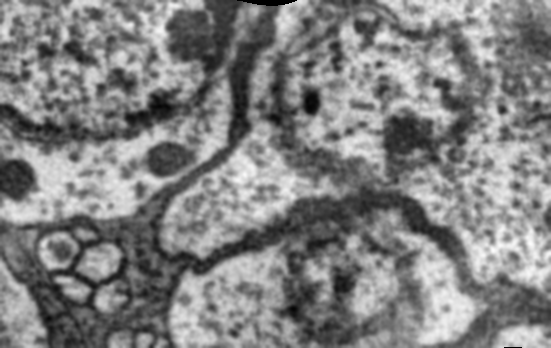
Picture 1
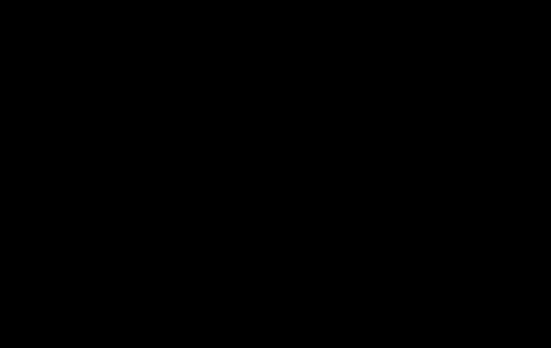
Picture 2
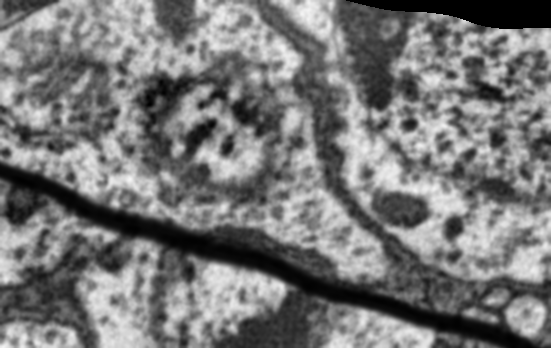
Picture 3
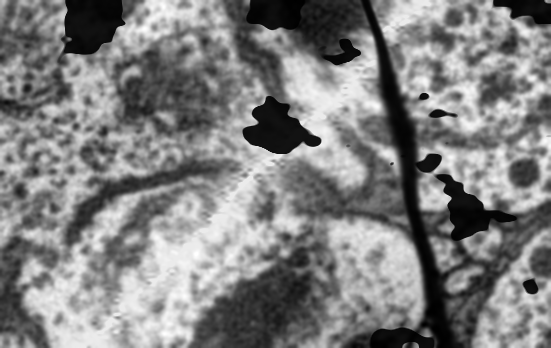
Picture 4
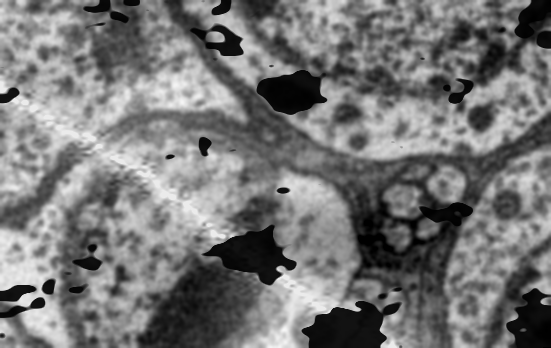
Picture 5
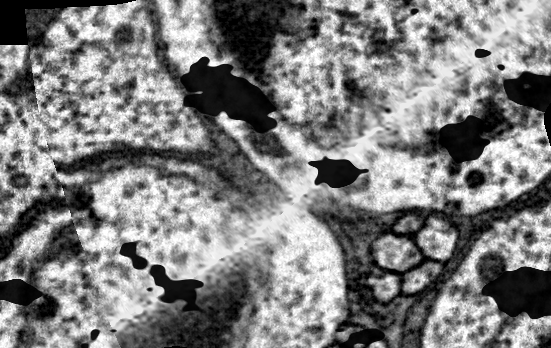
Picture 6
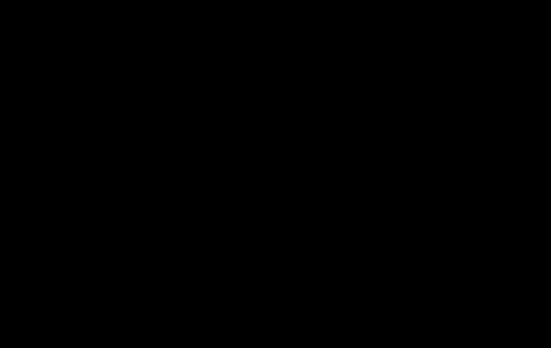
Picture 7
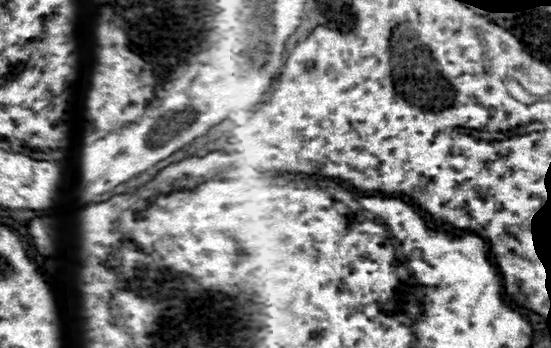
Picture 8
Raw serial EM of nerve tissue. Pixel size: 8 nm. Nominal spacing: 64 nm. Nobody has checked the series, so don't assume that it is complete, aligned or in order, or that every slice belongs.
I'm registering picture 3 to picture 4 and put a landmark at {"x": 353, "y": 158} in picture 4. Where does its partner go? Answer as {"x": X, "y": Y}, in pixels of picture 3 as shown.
{"x": 358, "y": 233}

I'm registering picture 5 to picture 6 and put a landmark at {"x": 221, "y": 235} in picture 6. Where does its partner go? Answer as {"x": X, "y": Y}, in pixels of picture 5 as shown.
{"x": 240, "y": 182}

